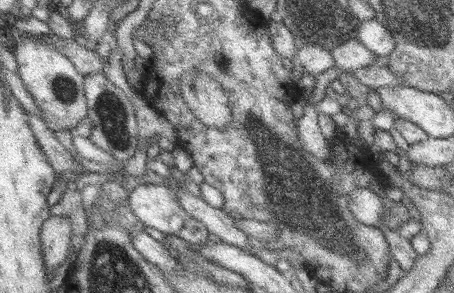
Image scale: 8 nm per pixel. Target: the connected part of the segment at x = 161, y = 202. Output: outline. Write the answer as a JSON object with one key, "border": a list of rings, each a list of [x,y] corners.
{"border":[[[139,184],[127,194],[130,212],[134,214],[134,218],[144,227],[153,228],[162,234],[176,236],[188,245],[202,246],[210,238],[209,233],[198,220],[190,218],[176,202],[174,192],[164,184]]]}

